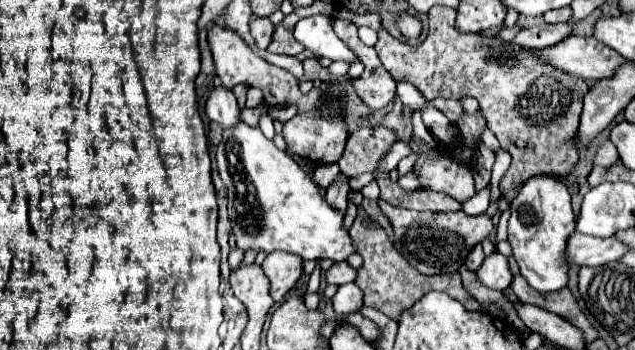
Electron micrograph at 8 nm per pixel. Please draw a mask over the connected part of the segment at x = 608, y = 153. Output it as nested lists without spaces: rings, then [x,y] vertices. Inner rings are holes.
[[[606,141],[606,143],[602,143],[600,145],[600,149],[598,149],[598,153],[596,153],[596,157],[594,157],[594,165],[600,165],[600,167],[612,167],[614,163],[618,161],[618,151],[616,151],[616,147],[610,143],[610,141]]]

